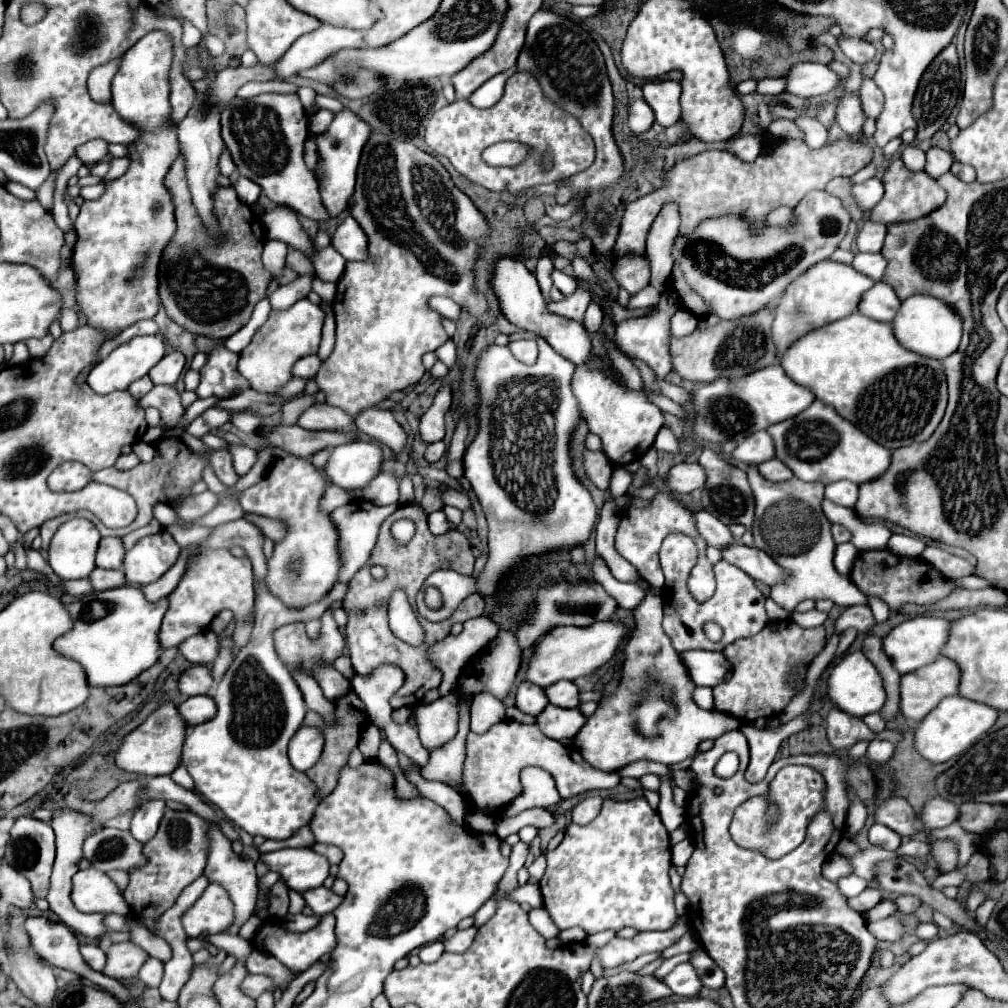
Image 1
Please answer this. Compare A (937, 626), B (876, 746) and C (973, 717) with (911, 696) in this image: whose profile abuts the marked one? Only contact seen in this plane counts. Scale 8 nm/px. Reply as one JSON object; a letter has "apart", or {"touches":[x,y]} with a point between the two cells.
{"A":{"touches":[920,667]},"B":"apart","C":{"touches":[934,708]}}

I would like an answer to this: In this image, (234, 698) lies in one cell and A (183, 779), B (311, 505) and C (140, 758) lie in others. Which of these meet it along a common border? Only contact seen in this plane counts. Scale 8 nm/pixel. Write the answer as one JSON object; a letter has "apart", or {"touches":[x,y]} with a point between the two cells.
{"A":{"touches":[188,773]},"B":{"touches":[297,606]},"C":{"touches":[182,744]}}

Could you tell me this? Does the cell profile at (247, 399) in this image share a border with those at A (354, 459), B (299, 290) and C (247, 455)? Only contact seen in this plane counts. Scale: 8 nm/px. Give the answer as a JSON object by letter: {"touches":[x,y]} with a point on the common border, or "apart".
{"A":"apart","B":"apart","C":"apart"}

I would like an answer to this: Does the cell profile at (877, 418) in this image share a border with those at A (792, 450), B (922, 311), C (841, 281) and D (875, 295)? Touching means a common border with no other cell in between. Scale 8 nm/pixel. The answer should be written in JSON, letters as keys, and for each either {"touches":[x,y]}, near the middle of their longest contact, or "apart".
{"A":{"touches":[853,425]},"B":{"touches":[909,349]},"C":{"touches":[813,329]},"D":{"touches":[871,317]}}

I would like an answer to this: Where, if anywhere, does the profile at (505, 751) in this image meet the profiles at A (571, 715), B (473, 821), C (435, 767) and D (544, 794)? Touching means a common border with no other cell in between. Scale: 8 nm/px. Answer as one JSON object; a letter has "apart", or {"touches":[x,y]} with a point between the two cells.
{"A":{"touches":[544,733]},"B":{"touches":[481,812]},"C":{"touches":[463,761]},"D":{"touches":[546,771]}}

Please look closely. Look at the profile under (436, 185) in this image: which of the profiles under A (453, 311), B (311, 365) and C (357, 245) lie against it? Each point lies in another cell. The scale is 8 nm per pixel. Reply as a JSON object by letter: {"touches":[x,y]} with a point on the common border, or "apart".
{"A":{"touches":[446,297]},"B":{"touches":[318,370]},"C":{"touches":[366,239]}}

